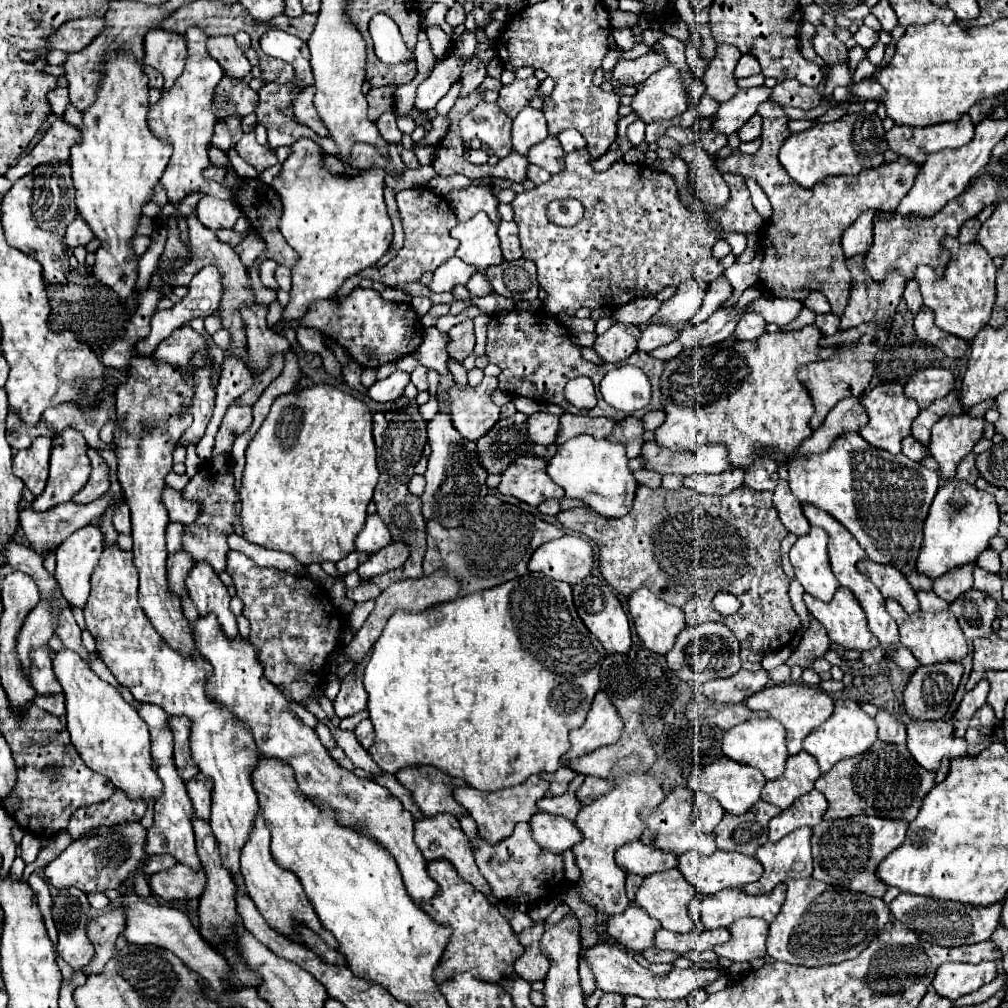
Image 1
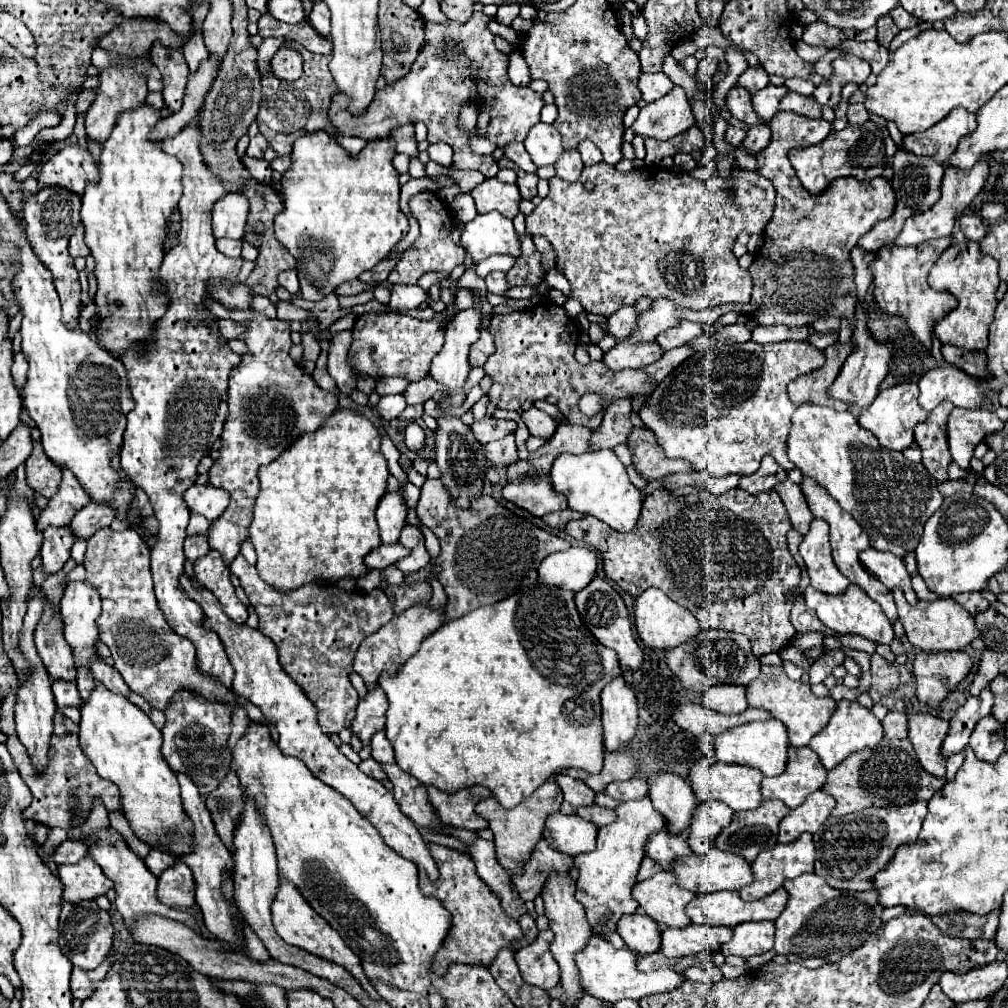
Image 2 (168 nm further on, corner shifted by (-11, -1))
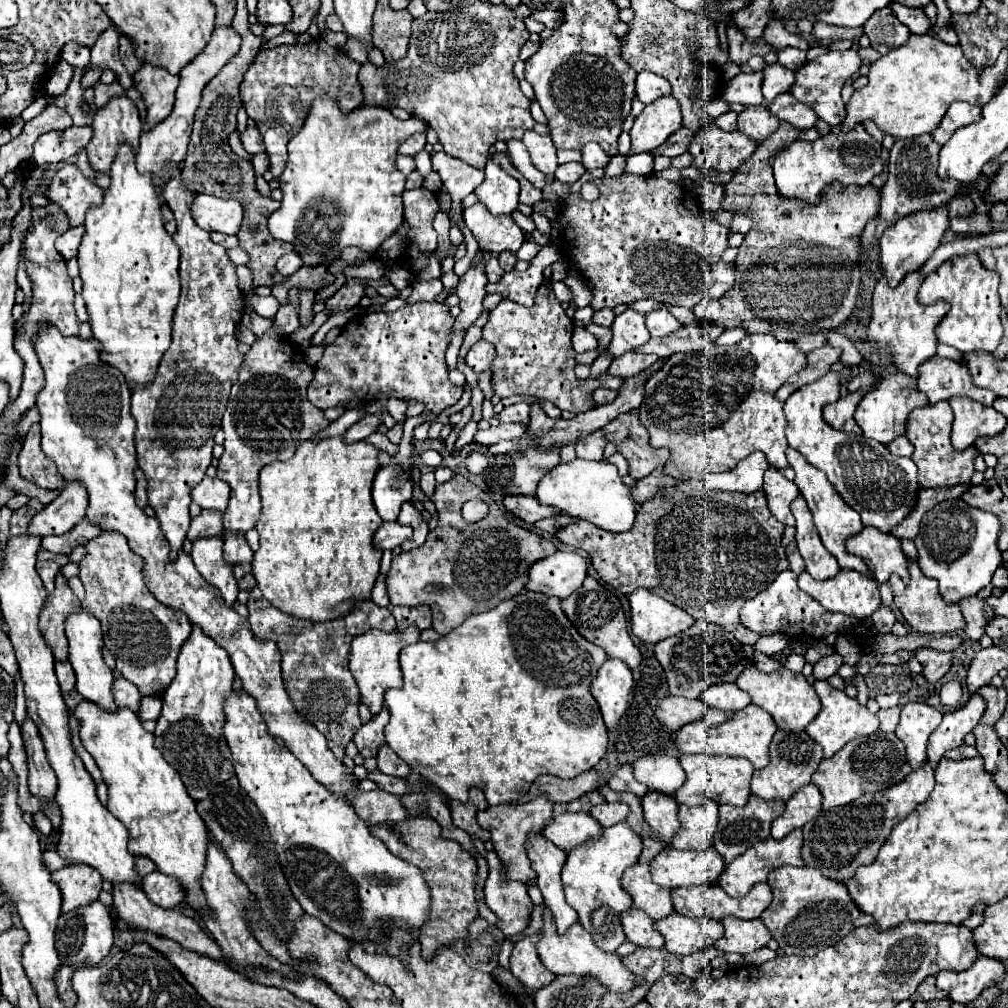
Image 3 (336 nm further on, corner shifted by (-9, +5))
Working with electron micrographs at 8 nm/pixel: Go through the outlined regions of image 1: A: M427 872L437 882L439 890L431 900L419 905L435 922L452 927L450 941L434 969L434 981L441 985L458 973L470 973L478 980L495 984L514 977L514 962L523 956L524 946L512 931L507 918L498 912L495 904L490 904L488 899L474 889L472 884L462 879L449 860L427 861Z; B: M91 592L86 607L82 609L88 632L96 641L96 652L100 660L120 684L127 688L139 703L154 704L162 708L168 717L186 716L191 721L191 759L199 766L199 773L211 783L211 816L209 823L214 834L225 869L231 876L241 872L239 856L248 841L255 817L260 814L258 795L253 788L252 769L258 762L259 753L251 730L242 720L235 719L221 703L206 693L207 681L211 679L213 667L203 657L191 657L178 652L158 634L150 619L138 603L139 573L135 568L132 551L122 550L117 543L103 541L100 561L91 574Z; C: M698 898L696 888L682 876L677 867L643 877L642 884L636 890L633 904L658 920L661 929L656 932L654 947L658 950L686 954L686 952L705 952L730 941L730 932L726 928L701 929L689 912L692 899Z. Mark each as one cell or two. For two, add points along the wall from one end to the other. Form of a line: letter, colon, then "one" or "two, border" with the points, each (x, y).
A: one
B: one
C: two, border (699, 928), (694, 928), (687, 932), (661, 929)

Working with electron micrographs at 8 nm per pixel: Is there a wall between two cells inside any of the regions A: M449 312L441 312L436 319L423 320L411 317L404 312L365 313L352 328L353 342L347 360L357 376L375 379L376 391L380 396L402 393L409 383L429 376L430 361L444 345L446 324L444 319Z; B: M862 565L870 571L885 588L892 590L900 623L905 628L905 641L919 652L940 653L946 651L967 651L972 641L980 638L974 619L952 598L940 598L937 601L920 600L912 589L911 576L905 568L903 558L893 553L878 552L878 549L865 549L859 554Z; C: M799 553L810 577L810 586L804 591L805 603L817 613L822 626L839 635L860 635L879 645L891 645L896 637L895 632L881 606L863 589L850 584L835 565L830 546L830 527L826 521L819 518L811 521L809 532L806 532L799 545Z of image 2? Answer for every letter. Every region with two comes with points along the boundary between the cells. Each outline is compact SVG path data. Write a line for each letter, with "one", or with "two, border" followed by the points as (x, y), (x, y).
A: two, border (376, 380), (383, 376), (402, 376), (409, 382)
B: two, border (892, 590), (896, 587), (899, 588), (911, 605), (920, 600)
C: two, border (850, 584), (844, 592), (836, 595), (822, 592), (810, 586)

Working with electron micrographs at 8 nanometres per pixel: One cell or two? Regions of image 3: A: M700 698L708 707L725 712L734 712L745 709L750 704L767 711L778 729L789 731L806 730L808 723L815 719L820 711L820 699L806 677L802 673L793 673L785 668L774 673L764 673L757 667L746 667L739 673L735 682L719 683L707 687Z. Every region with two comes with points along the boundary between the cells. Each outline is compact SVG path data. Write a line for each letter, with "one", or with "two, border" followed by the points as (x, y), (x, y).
A: two, border (733, 684), (744, 690), (750, 696), (752, 703)

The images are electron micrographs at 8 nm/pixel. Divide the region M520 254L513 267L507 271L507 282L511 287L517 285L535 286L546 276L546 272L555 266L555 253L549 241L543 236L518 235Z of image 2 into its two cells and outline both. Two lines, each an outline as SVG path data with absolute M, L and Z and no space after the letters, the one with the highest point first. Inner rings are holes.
M518 235L520 254L516 257L513 267L507 271L507 282L511 287L517 285L535 286L546 276L546 272L540 263L541 255L539 247L535 246L532 236Z
M535 236L533 242L535 246L539 247L542 268L545 272L549 271L549 269L555 266L555 253L553 252L551 244L543 236Z

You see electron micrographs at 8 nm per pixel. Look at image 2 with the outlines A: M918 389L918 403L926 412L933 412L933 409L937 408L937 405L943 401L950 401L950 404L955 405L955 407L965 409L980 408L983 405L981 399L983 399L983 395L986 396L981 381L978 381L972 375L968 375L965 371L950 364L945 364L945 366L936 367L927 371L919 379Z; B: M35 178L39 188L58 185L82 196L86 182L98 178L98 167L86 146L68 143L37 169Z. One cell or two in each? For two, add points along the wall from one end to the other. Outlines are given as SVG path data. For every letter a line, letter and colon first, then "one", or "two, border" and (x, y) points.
A: one
B: one

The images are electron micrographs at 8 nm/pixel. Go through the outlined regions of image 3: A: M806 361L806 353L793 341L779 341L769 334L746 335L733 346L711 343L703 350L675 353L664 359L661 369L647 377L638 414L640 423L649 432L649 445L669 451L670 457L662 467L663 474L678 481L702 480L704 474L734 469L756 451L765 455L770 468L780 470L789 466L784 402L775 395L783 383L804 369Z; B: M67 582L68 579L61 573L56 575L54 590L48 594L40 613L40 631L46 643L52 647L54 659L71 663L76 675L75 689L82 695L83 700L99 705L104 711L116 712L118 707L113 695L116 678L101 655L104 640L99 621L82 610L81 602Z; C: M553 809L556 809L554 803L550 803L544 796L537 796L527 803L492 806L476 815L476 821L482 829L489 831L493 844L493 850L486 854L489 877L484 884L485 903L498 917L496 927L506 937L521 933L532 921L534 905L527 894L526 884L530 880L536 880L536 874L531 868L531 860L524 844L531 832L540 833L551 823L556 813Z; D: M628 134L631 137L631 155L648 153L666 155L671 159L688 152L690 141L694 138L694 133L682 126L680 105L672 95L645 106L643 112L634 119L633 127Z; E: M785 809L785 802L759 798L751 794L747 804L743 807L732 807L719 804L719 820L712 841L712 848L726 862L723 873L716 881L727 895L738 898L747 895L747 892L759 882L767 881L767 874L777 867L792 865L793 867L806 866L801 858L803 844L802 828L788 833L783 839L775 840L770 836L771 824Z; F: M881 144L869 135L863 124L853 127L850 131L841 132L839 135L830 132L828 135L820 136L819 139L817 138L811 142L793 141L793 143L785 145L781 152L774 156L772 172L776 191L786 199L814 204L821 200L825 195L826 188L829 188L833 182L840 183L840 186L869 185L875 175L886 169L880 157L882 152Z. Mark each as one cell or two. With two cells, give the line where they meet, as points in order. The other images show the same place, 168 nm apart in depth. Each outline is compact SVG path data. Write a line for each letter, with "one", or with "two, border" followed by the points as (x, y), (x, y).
A: one
B: two, border (81, 610), (73, 613), (65, 621), (64, 630), (67, 640), (68, 660)
C: two, border (491, 850), (496, 854), (505, 872), (505, 876), (509, 880), (525, 884)
D: two, border (682, 126), (675, 130), (654, 153)
E: two, border (769, 836), (755, 842), (726, 863)
F: one

